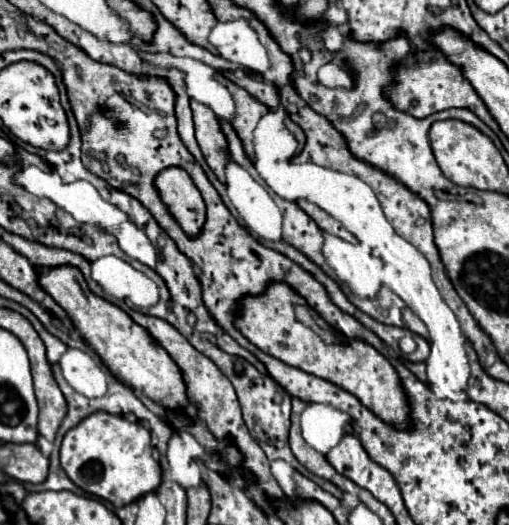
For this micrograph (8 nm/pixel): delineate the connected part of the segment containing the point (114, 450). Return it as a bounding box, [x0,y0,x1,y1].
[61,412,161,508]

